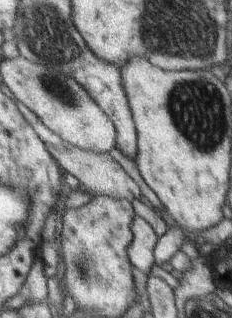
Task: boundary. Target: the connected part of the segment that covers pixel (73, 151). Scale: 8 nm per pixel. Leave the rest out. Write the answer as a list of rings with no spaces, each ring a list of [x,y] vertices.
[[[19,101],[16,102],[21,108],[21,113],[25,115],[25,119],[29,120],[31,127],[37,131],[37,135],[44,140],[46,147],[49,147],[49,151],[53,154],[53,157],[61,163],[61,167],[63,167],[66,172],[69,172],[78,178],[87,189],[92,189],[95,194],[100,197],[107,195],[115,200],[129,199],[129,201],[135,201],[135,199],[138,199],[141,201],[143,197],[141,187],[127,175],[127,171],[125,171],[125,169],[123,169],[109,153],[89,152],[88,150],[82,150],[77,146],[72,146],[69,141],[65,141],[63,137],[57,135],[54,131],[51,131],[51,129],[47,127],[47,124],[24,103]]]

